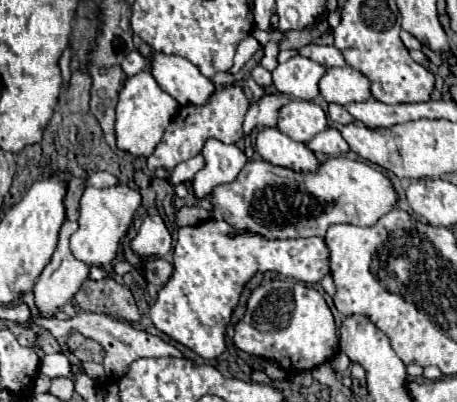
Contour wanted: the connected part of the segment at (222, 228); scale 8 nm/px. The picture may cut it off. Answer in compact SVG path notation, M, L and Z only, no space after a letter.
M207 220L197 226L181 228L173 250L173 278L161 288L149 316L159 332L187 346L205 360L217 358L225 350L225 328L239 302L243 286L255 272L273 270L315 284L329 274L329 250L323 238L265 240L257 234L239 234L229 238L233 228L227 222Z

